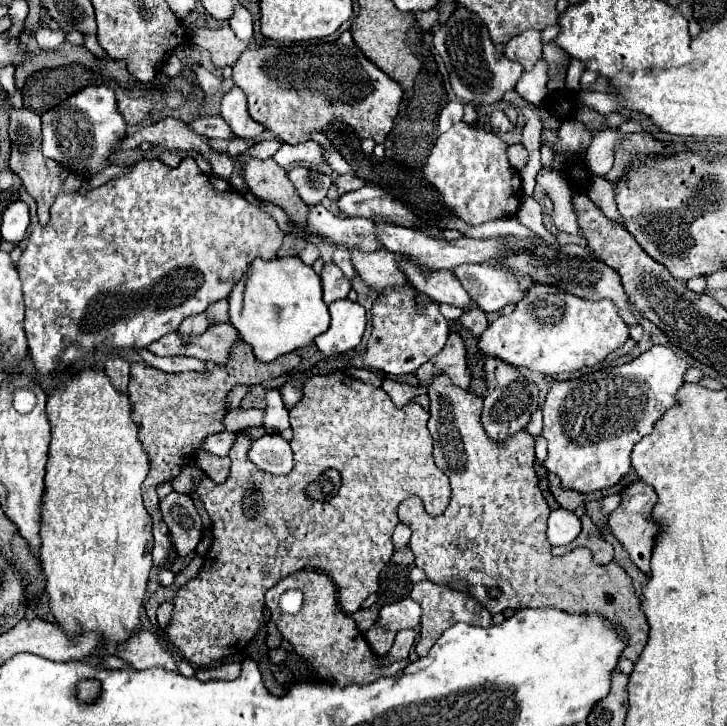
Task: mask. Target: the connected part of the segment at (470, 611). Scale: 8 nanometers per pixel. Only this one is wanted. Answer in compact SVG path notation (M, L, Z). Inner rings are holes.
M422 580L422 582L414 584L410 596L412 596L412 600L416 600L416 602L422 606L422 610L424 610L422 622L420 622L422 632L420 632L420 640L418 640L418 644L416 644L416 654L418 654L420 658L430 652L430 648L434 646L434 642L440 638L440 634L442 634L444 630L448 630L450 626L454 626L454 624L458 624L458 622L466 622L466 624L472 624L472 626L492 626L492 614L490 614L484 606L480 606L476 600L468 598L468 596L462 594L462 592L456 592L456 590L444 588L444 586L440 586L440 584L434 584L434 582L430 582L430 580Z

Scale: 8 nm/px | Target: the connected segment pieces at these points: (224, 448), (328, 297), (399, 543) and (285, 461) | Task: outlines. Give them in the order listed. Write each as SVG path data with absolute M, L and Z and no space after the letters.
M218 432L204 440L202 450L208 450L218 456L228 456L228 450L232 444L234 444L234 432Z
M326 264L320 278L322 278L322 288L324 288L324 302L328 306L336 300L348 298L352 284L346 280L346 276L340 272L340 268L336 268L336 264Z
M402 522L396 526L396 530L394 530L394 546L396 548L402 548L402 546L408 546L408 542L410 542L410 528L408 526L404 526Z
M264 434L262 438L254 440L250 460L272 474L288 474L294 466L290 442L286 442L280 434Z

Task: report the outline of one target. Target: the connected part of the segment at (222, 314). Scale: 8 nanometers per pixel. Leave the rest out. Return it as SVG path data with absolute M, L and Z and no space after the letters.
M222 298L222 300L214 302L214 304L210 304L208 310L206 310L206 314L208 314L210 326L216 326L216 324L222 324L222 322L228 322L228 318L230 318L230 316L228 316L228 300Z

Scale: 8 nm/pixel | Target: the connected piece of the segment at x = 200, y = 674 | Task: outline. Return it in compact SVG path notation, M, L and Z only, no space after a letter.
M228 663L218 668L198 668L196 678L198 680L232 680L237 678L241 673L239 663Z

